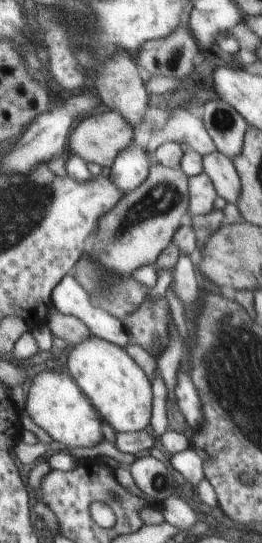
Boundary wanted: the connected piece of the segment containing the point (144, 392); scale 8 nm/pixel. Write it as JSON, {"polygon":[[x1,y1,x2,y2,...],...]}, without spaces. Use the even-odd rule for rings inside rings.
{"polygon":[[89,333,89,337,82,343,75,345,67,351,63,360,64,368,74,377,81,389,94,402,103,420,108,422,118,432,147,431,153,423,155,407,154,381,147,377,143,367,121,347,111,341]]}

